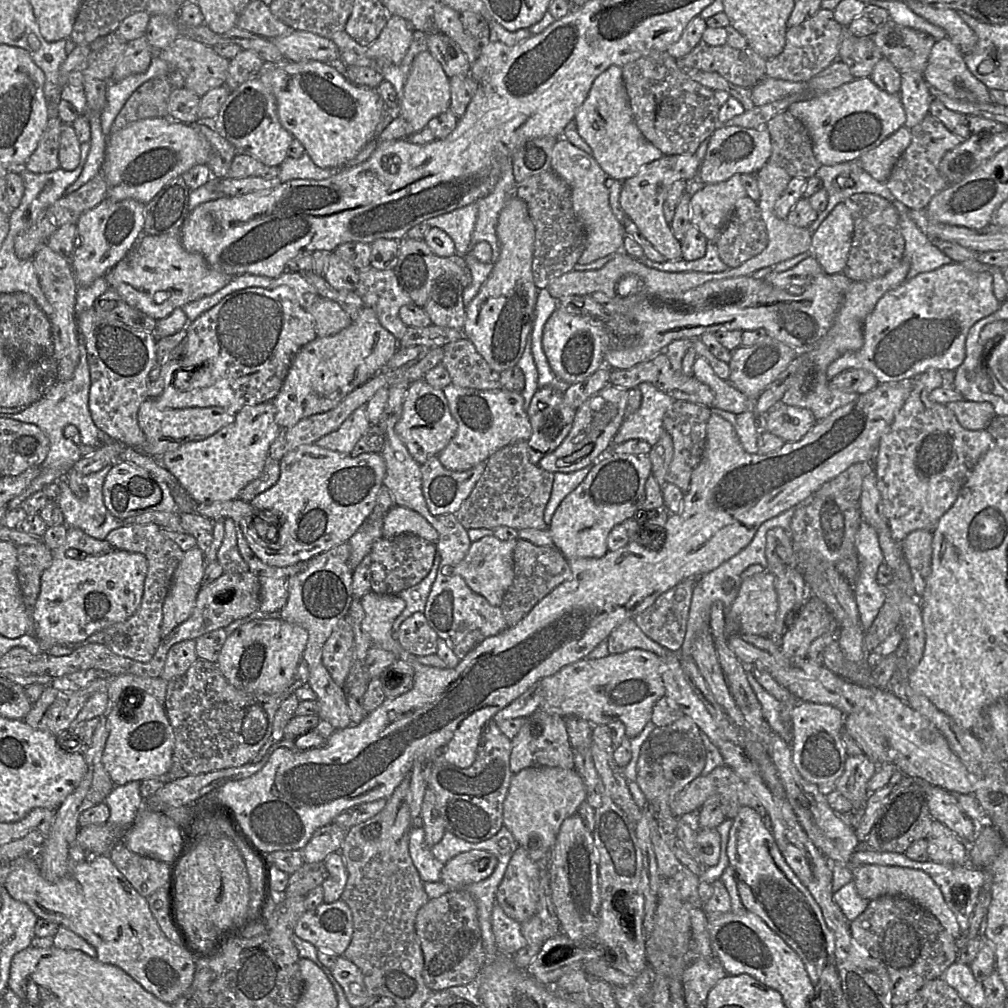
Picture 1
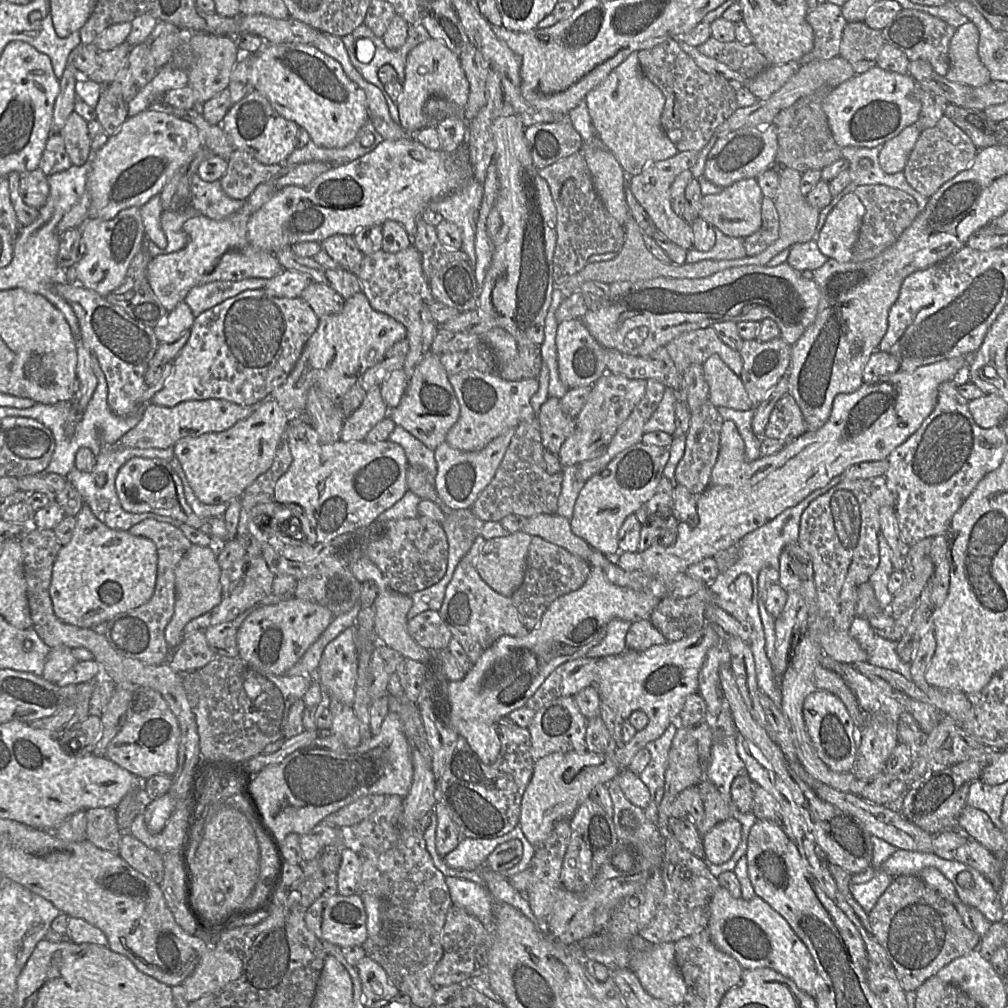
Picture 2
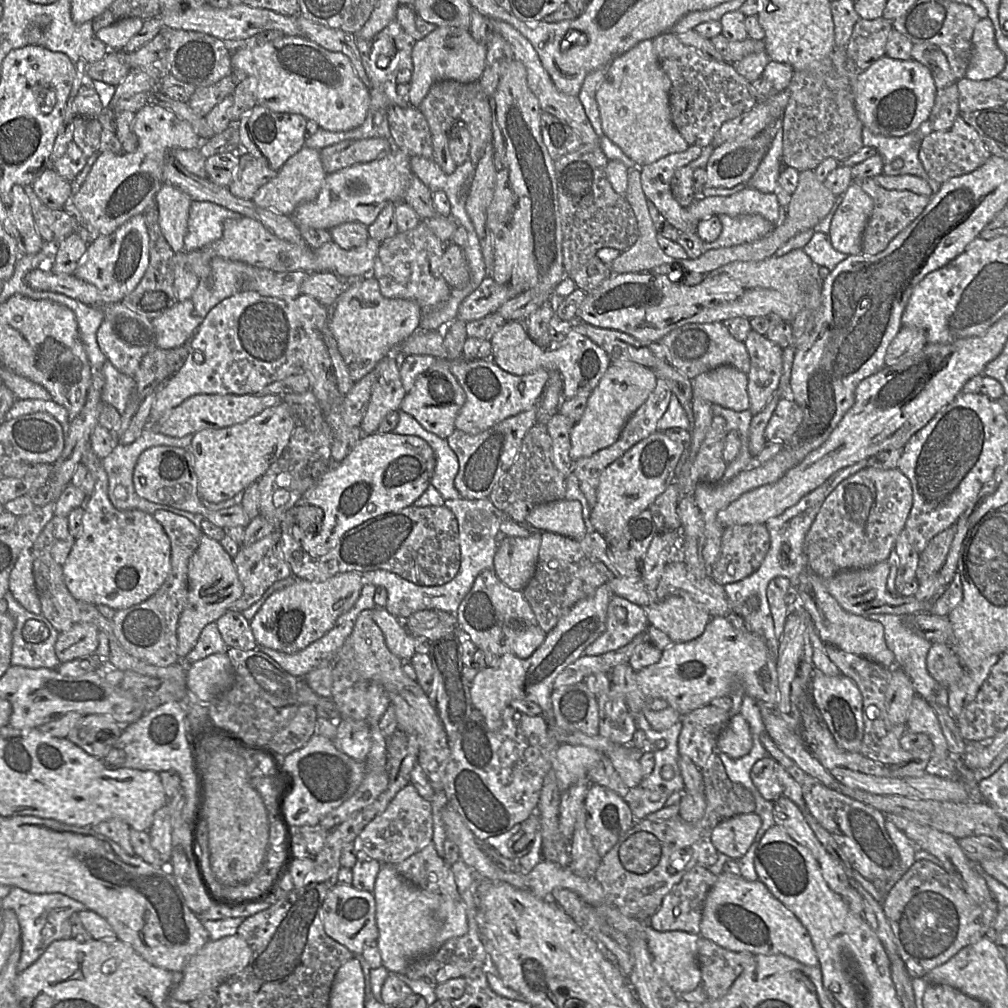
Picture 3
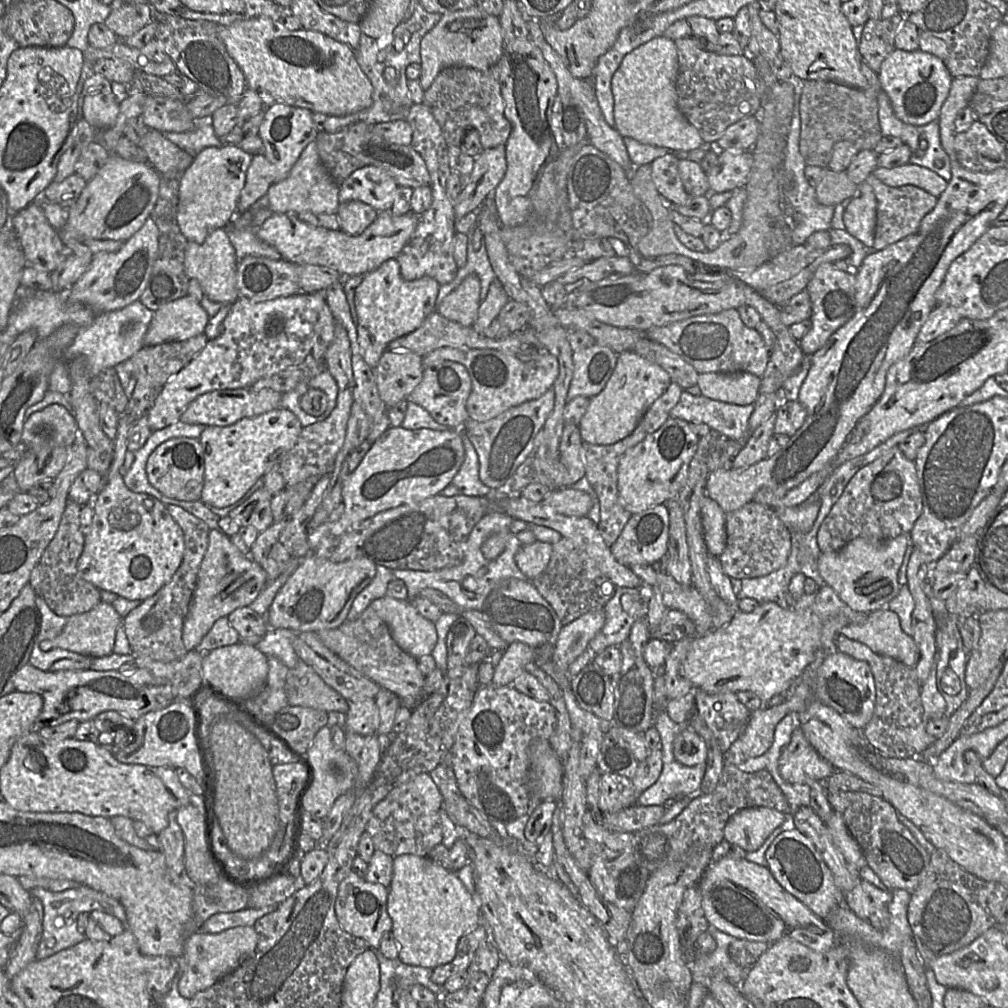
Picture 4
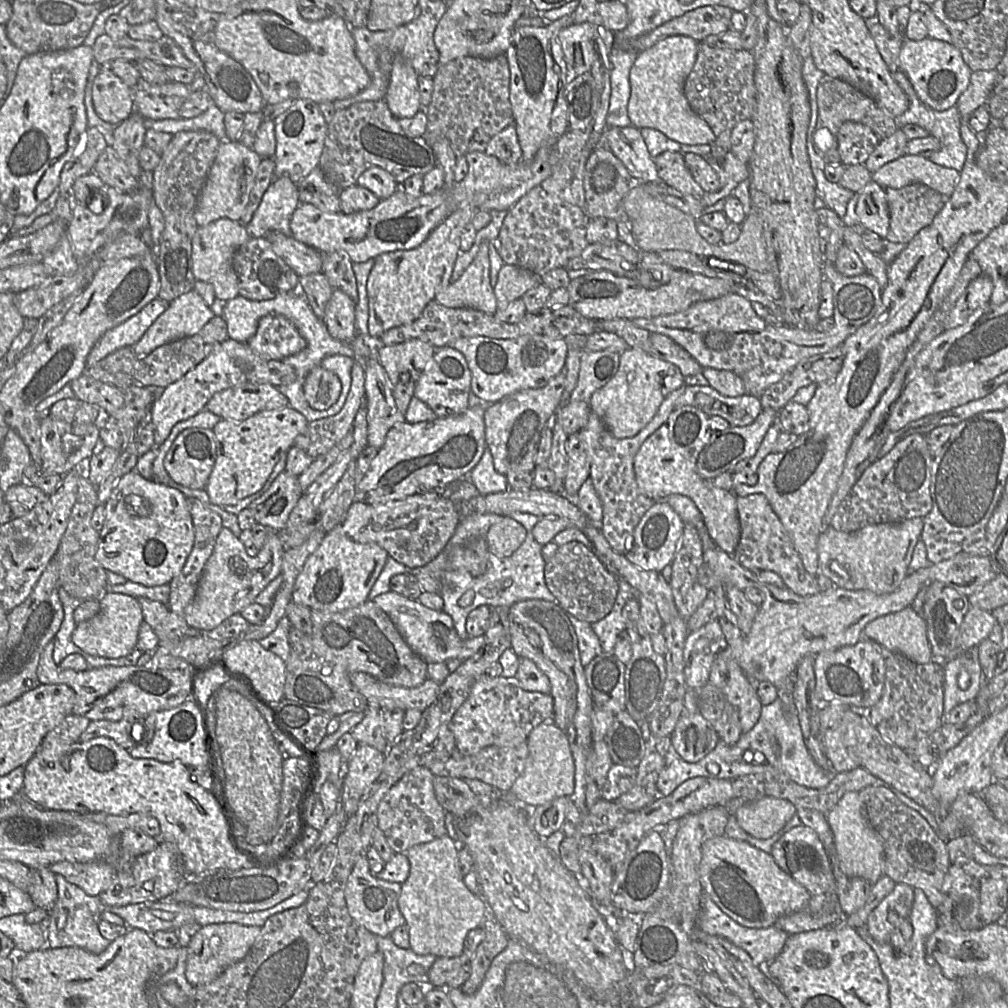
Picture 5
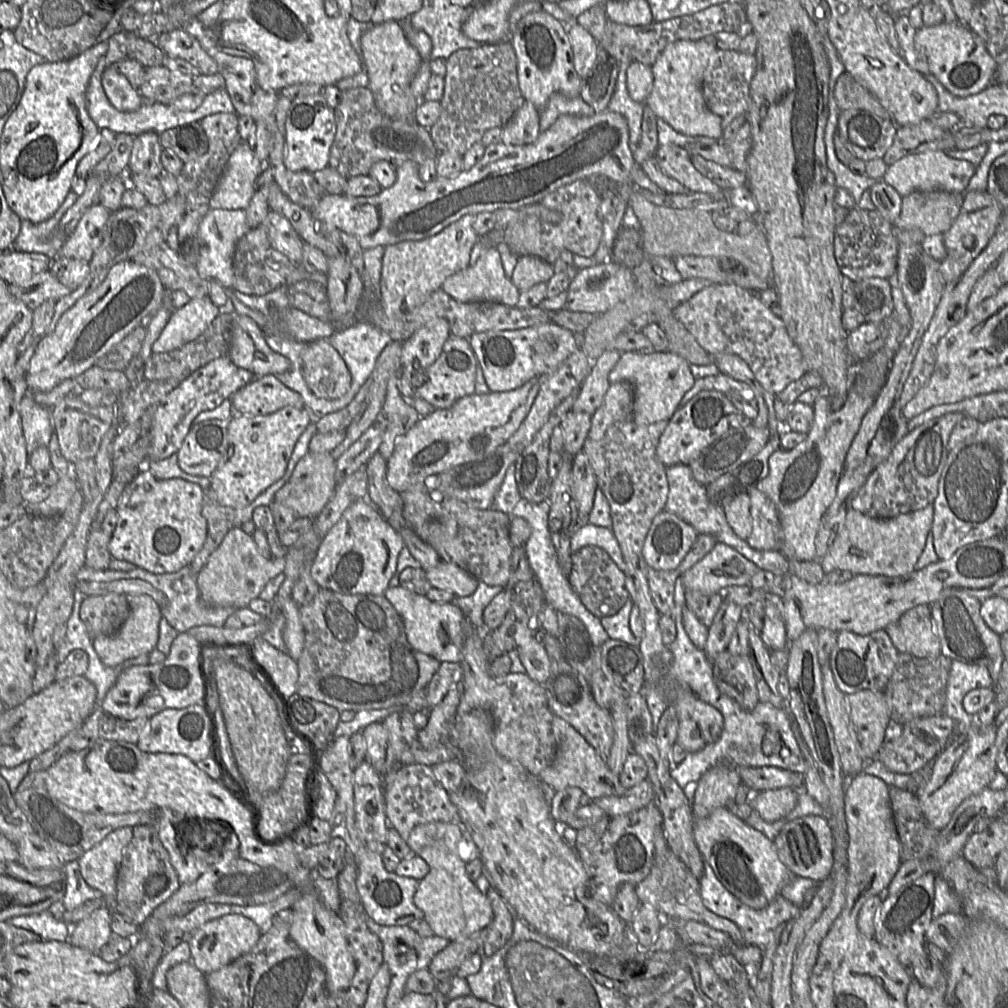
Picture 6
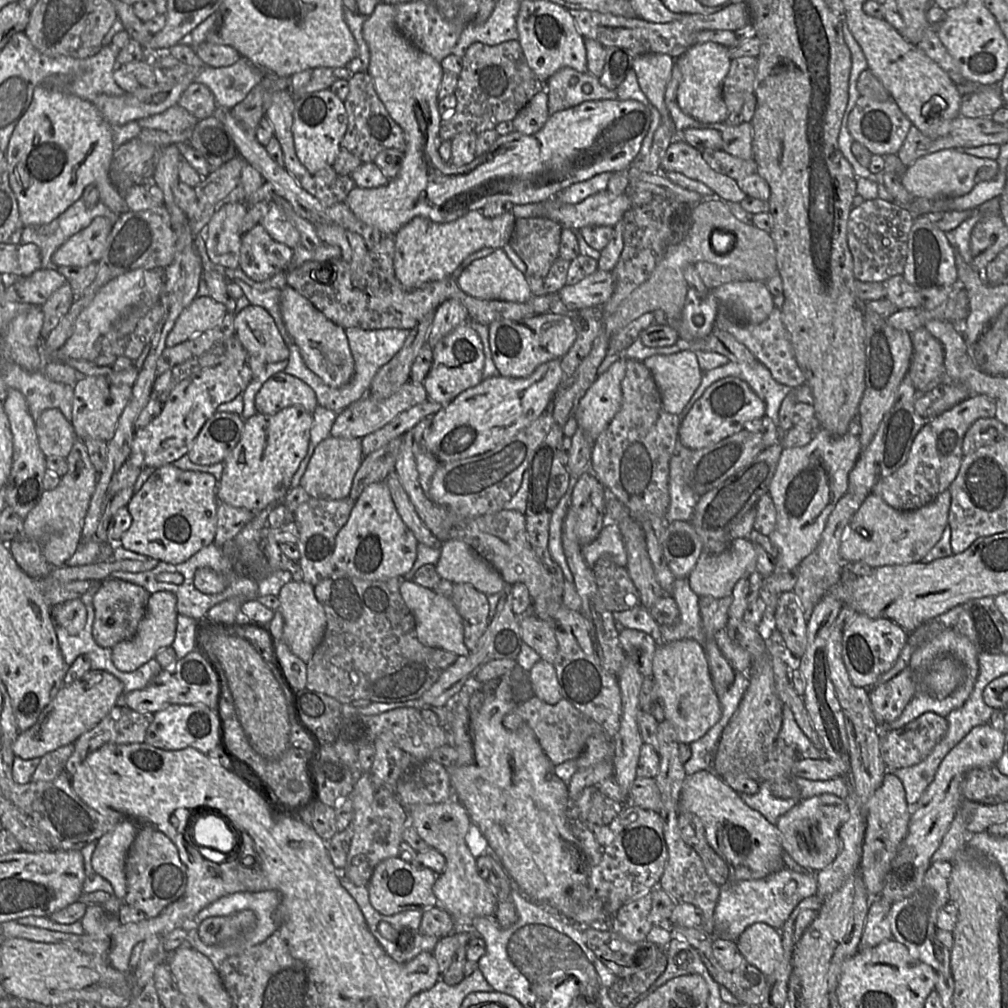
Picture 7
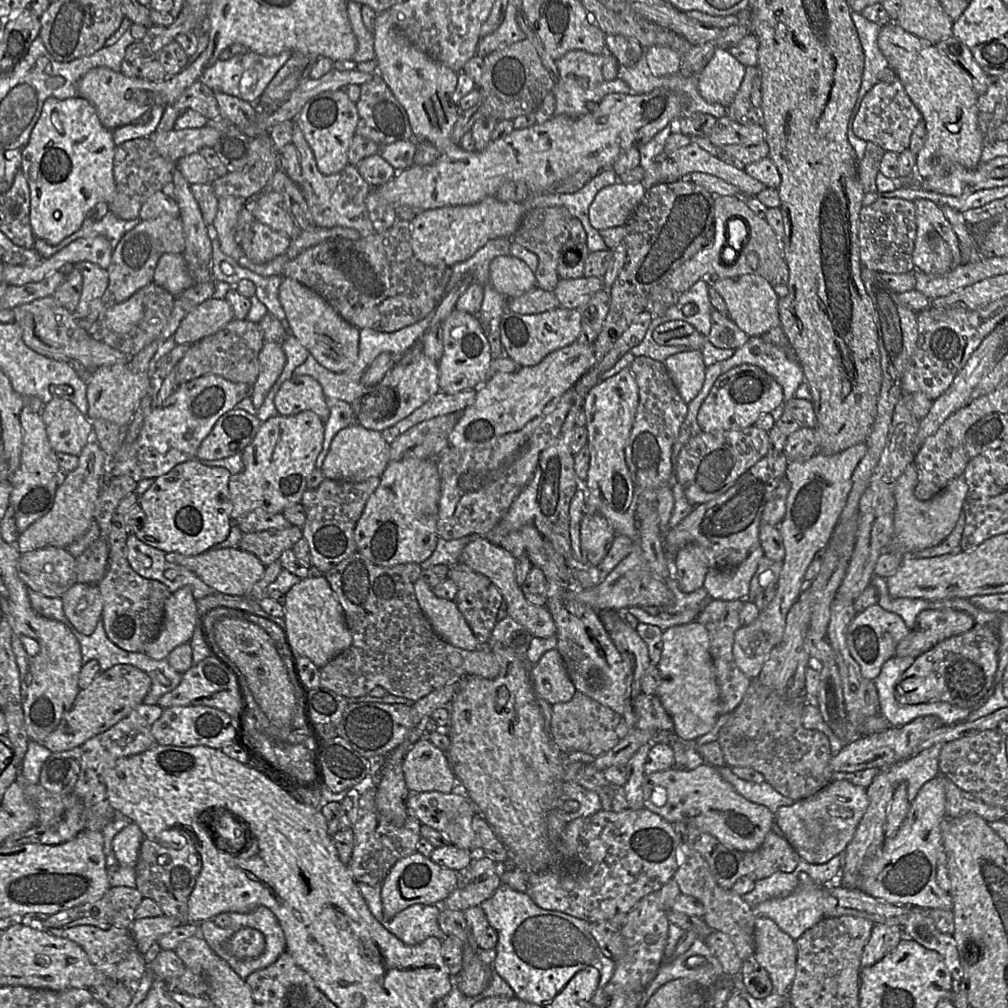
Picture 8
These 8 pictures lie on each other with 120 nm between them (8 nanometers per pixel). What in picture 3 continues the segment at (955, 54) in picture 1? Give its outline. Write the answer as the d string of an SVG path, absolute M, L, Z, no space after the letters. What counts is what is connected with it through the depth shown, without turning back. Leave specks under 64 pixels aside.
M980 19L972 36L972 54L964 78L980 81L998 76L1006 65L1006 56L996 43L991 19Z

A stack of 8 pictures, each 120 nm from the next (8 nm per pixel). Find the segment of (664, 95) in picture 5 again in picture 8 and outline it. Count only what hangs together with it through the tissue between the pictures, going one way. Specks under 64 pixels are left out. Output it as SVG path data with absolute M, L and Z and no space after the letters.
M715 49L696 75L699 94L708 103L728 107L743 80L745 68L745 65L730 54L729 49Z

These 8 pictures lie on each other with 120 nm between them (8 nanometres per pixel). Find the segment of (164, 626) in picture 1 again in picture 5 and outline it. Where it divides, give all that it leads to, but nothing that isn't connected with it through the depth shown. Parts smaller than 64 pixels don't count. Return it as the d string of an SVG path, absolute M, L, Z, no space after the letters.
M222 527L204 565L195 595L184 610L187 625L208 631L232 614L240 613L280 574L283 555L284 549L277 531L269 530L265 544L255 556L250 556L239 538L228 528Z

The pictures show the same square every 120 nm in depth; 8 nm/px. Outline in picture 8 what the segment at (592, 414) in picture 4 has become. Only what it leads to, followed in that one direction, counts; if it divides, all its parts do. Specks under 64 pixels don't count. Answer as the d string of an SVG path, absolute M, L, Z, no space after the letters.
M687 350L668 357L664 365L681 398L690 403L700 392L706 366L699 350Z

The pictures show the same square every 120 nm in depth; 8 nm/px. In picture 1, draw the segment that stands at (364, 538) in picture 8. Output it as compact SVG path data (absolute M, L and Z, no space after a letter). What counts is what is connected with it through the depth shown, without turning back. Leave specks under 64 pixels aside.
M280 617L256 619L228 635L216 663L228 682L237 689L276 694L290 685L302 661L307 640L305 628Z

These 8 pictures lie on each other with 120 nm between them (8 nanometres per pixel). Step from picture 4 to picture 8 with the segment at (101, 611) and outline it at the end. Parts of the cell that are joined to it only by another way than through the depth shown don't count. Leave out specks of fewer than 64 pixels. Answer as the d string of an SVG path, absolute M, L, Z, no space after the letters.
M189 586L172 592L165 601L162 628L144 653L153 659L166 659L178 645L189 643L200 615Z

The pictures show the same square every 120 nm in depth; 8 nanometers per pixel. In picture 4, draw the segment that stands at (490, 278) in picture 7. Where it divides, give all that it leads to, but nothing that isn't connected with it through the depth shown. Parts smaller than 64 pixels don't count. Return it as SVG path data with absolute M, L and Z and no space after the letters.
M471 274L436 305L436 310L448 320L463 326L472 326L477 319L481 304L480 291L479 277Z

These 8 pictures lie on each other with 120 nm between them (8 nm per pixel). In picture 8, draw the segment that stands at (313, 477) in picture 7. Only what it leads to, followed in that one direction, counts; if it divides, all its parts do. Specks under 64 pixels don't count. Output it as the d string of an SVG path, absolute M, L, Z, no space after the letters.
M353 423L340 430L332 439L321 467L323 475L326 479L353 483L380 477L390 463L389 444L381 432Z

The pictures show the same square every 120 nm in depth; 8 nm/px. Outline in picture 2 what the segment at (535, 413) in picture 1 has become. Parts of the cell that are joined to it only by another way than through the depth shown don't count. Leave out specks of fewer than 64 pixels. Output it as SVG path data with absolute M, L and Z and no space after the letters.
M549 397L536 414L542 444L546 450L544 460L552 474L563 472L564 467L560 463L558 453L576 427L576 419L562 410L560 401L561 399Z

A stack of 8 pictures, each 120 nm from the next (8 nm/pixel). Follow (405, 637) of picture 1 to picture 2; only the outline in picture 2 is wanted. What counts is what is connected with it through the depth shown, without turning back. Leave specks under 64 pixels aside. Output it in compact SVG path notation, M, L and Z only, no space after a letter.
M439 611L419 613L407 623L410 636L423 648L431 652L445 650L453 639Z

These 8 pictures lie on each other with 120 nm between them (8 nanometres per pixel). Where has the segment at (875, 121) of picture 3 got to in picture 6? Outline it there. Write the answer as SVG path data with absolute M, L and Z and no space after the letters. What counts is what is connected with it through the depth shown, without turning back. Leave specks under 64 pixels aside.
M958 21L922 27L917 30L914 42L927 58L930 76L954 96L980 93L995 81L998 64L987 51L983 40Z

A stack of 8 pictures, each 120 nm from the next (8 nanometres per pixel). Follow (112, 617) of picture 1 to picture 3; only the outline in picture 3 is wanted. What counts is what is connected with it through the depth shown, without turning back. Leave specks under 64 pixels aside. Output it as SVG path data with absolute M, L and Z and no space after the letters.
M89 448L83 454L81 462L89 468L96 480L96 491L87 501L82 520L82 530L75 537L74 545L64 563L64 582L77 600L96 606L107 605L115 610L139 604L151 597L166 580L171 568L170 541L162 525L153 514L139 509L119 510L111 502L108 473L99 459Z

